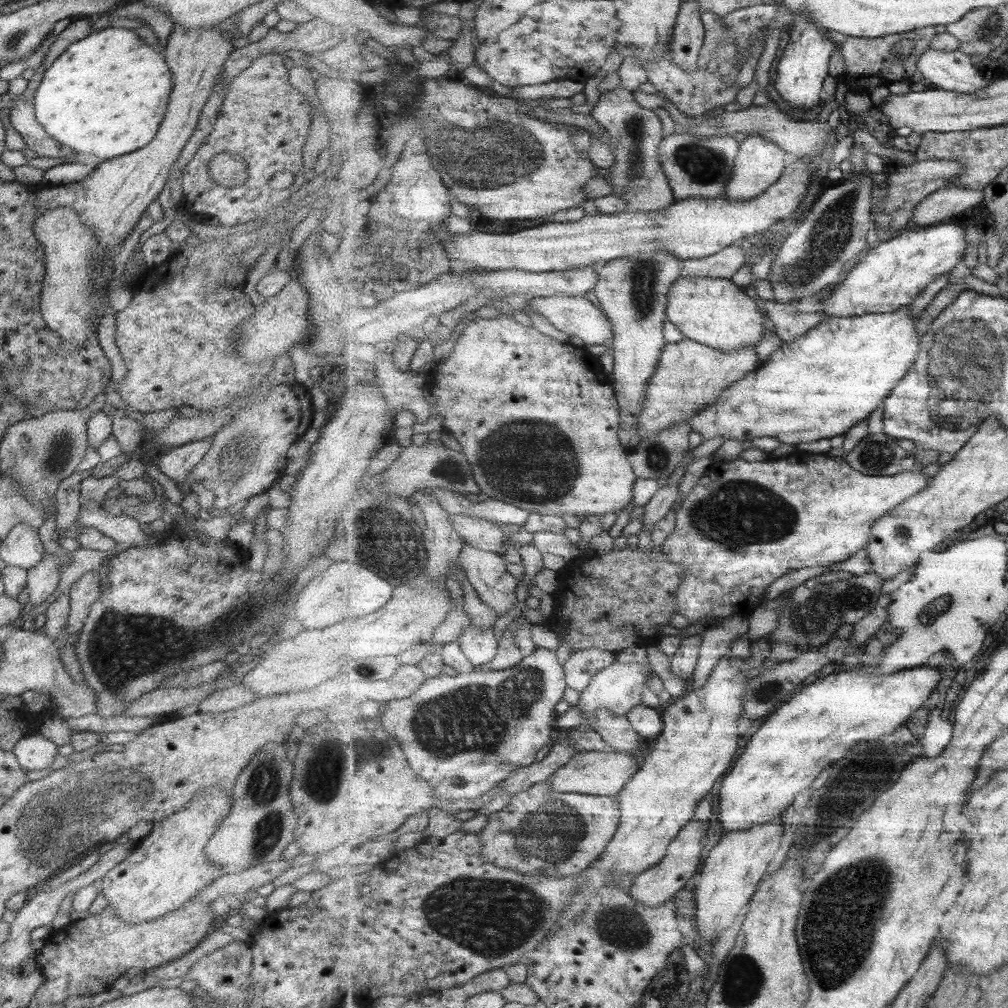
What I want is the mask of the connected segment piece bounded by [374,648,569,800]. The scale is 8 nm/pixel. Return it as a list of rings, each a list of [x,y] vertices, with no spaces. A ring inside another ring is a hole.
[[[538,648],[524,662],[508,670],[472,671],[458,675],[428,678],[414,696],[394,700],[388,708],[374,708],[390,734],[393,734],[410,756],[410,764],[425,778],[442,800],[464,800],[488,794],[502,782],[510,780],[523,768],[532,766],[539,752],[556,741],[557,708],[565,700],[567,670],[549,648]]]

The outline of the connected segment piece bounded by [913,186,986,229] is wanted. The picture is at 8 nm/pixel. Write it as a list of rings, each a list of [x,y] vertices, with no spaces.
[[[946,187],[929,196],[917,208],[913,222],[923,229],[940,225],[952,216],[966,214],[966,212],[982,206],[985,200],[985,189]]]

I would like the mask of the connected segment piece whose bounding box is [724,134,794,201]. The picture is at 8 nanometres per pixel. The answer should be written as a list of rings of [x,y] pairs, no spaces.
[[[752,134],[741,144],[735,175],[733,180],[727,183],[727,194],[725,194],[724,198],[728,198],[731,201],[747,201],[764,194],[782,178],[784,171],[793,159],[776,142],[772,142],[772,140],[768,140],[768,138],[760,136],[760,134]]]

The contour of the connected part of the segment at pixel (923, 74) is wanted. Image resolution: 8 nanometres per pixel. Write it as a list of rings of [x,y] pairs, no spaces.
[[[930,49],[921,55],[919,77],[932,80],[938,89],[964,95],[982,93],[992,80],[978,72],[976,63],[962,50],[938,51]]]

